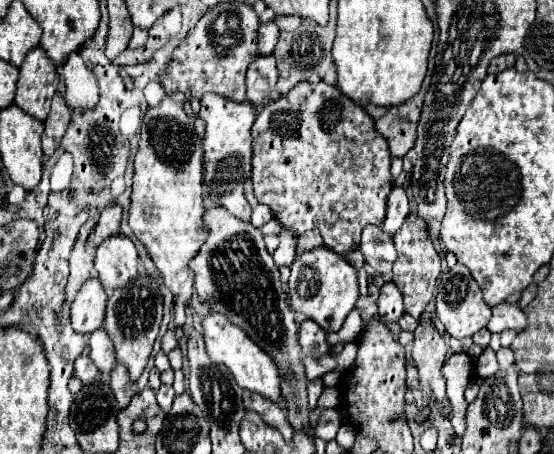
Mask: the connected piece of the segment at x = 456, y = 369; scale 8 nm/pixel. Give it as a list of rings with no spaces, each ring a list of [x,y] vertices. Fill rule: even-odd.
[[[452,354],[444,368],[442,374],[446,378],[446,396],[450,400],[450,422],[454,426],[456,436],[464,436],[466,430],[466,400],[464,400],[464,390],[468,382],[472,380],[472,360],[468,354]]]

